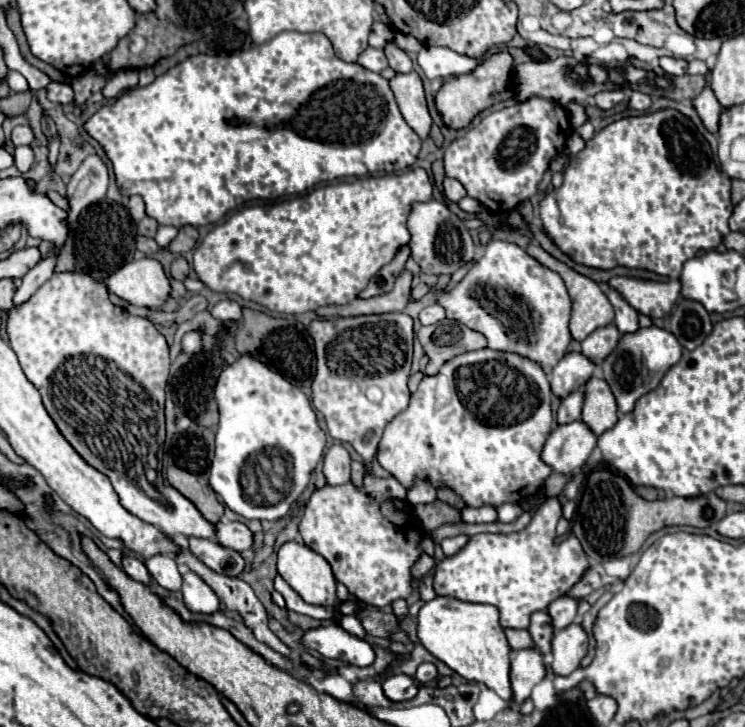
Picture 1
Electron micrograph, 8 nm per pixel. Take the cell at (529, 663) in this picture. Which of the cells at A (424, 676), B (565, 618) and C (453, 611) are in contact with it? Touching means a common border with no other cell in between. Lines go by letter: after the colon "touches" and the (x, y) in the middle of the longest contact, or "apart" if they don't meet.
A: apart
B: apart
C: touches (509, 674)

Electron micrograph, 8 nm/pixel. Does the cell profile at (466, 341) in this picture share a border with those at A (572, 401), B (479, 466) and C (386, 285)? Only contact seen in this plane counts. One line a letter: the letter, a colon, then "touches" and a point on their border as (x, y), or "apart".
A: apart
B: touches (454, 357)
C: apart

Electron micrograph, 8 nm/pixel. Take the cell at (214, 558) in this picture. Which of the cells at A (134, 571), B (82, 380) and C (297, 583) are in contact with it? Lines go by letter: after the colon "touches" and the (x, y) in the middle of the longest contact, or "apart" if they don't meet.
A: apart
B: touches (201, 537)
C: apart

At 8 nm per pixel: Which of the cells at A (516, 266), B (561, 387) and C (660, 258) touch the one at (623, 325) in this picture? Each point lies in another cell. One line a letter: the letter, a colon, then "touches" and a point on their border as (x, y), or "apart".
A: apart
B: apart
C: apart

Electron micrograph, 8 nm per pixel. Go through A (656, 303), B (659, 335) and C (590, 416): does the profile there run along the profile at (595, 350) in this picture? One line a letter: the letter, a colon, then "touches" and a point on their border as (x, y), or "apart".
A: apart
B: touches (611, 350)
C: apart

